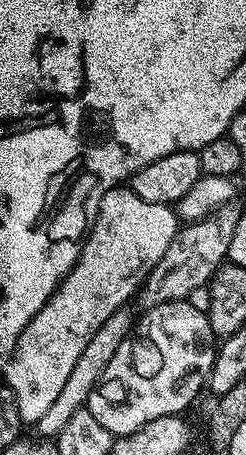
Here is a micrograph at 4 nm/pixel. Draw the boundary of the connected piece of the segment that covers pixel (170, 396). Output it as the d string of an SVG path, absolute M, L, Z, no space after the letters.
M188 299L183 301L168 301L167 303L159 303L158 305L148 306L144 310L142 317L138 316L135 321L135 327L130 329L129 335L123 339L123 343L119 347L119 351L115 351L115 355L111 355L111 363L107 363L107 367L103 371L103 375L99 379L99 383L91 391L87 402L87 408L91 411L91 415L95 415L95 419L99 419L99 423L103 423L103 427L107 427L107 431L111 431L114 438L128 437L140 426L151 423L151 419L159 419L160 417L172 417L174 415L184 414L185 408L200 395L201 389L206 388L209 372L217 358L219 348L219 338L211 331L211 323L209 322L208 312L193 307Z

